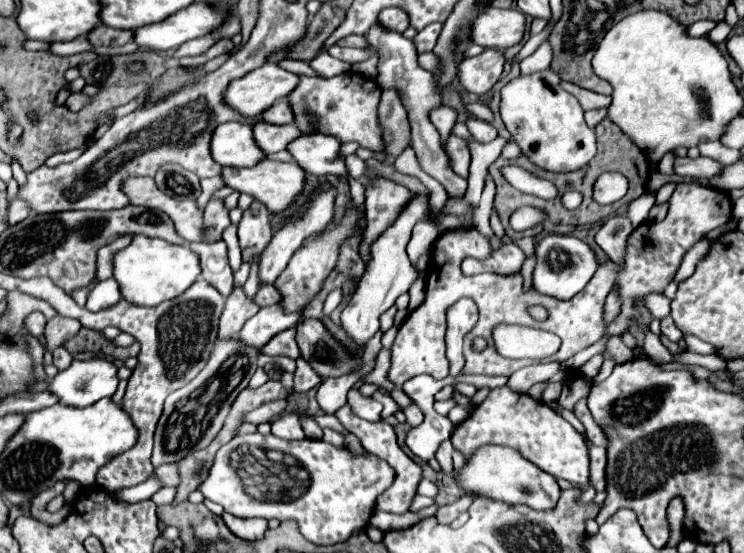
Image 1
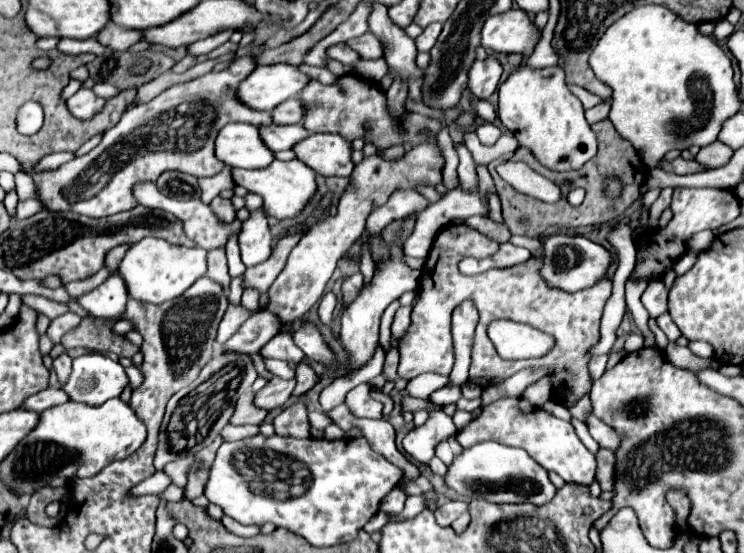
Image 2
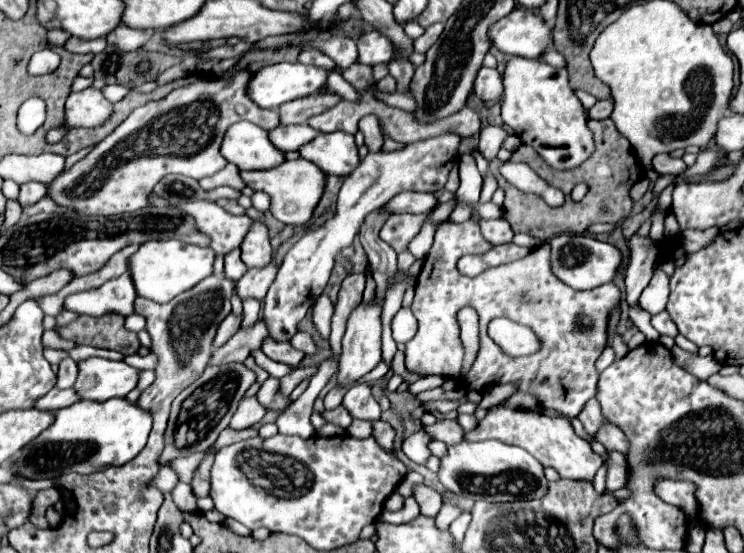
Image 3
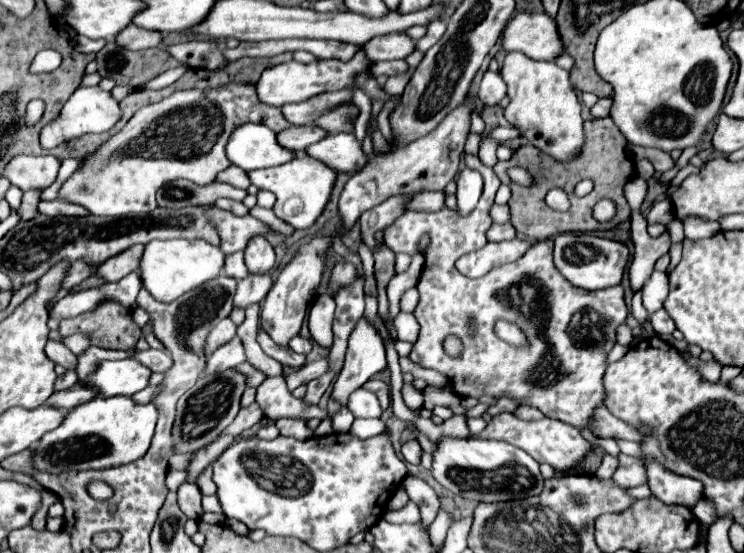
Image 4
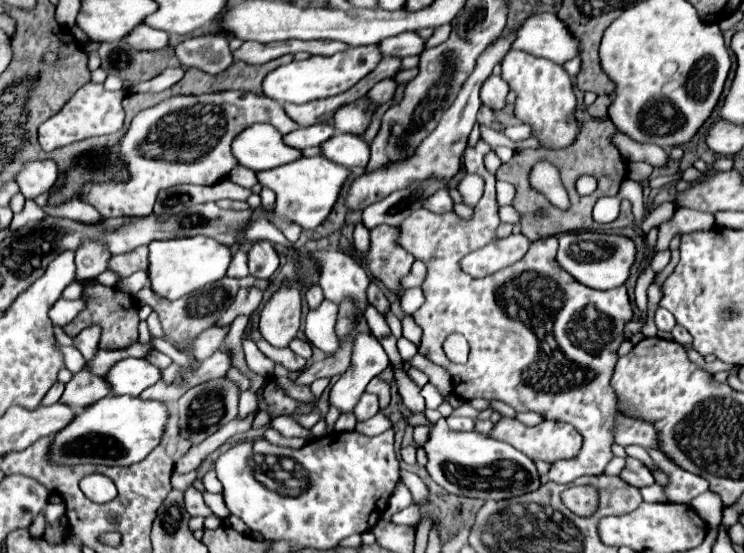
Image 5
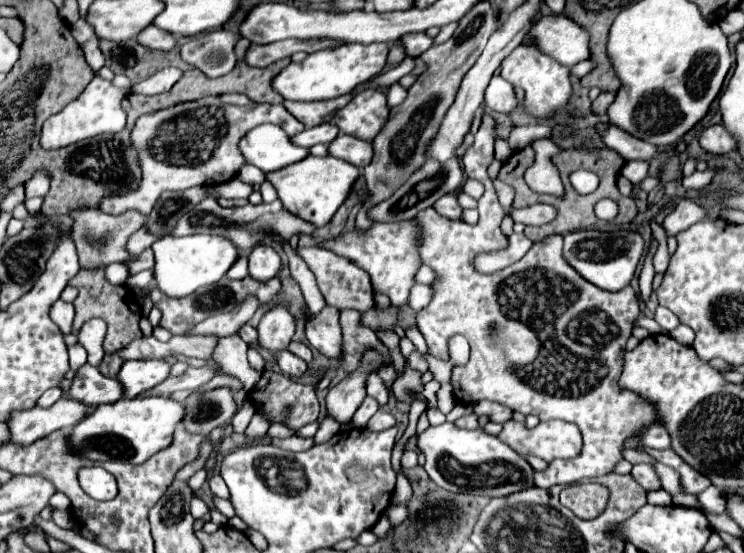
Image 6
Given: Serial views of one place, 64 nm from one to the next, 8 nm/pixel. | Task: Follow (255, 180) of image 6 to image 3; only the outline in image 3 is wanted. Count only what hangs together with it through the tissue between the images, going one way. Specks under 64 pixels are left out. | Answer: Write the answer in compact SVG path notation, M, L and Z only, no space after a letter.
M226 164L226 166L224 166L220 172L216 172L214 176L200 180L200 186L202 186L204 190L214 190L214 188L218 188L218 186L230 186L230 188L242 190L242 188L244 188L244 182L240 180L240 174L238 174L238 172L240 172L240 170L238 170L236 166Z

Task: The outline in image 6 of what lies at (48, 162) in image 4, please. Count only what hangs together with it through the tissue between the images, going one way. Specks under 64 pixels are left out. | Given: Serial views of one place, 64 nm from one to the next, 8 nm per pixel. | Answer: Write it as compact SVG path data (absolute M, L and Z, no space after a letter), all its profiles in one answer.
M38 170L34 172L26 182L24 182L24 190L26 190L26 198L34 198L34 196L46 196L46 192L50 190L50 174L46 170Z

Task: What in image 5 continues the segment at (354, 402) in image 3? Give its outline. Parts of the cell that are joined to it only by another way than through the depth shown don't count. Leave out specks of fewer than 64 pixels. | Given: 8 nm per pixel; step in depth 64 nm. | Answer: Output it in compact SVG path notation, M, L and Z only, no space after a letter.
M364 392L358 400L358 404L354 406L354 416L356 420L368 420L372 416L376 416L380 412L378 408L378 396L376 394L368 394Z

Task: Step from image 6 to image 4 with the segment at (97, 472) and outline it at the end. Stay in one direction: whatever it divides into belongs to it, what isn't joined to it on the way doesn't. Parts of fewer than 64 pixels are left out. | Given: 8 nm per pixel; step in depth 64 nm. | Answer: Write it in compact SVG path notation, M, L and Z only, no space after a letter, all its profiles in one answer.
M92 482L88 492L94 496L94 498L100 498L100 500L106 500L112 496L112 488L108 488L108 484L104 482Z

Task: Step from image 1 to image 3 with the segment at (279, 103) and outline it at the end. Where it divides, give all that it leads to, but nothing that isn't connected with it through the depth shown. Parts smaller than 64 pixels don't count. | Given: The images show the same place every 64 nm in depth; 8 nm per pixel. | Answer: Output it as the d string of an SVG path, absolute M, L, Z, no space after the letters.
M320 94L320 96L306 96L306 98L298 98L292 102L286 102L278 108L278 116L280 122L302 122L306 124L310 116L324 112L326 108L330 108L332 104L338 102L338 94Z

